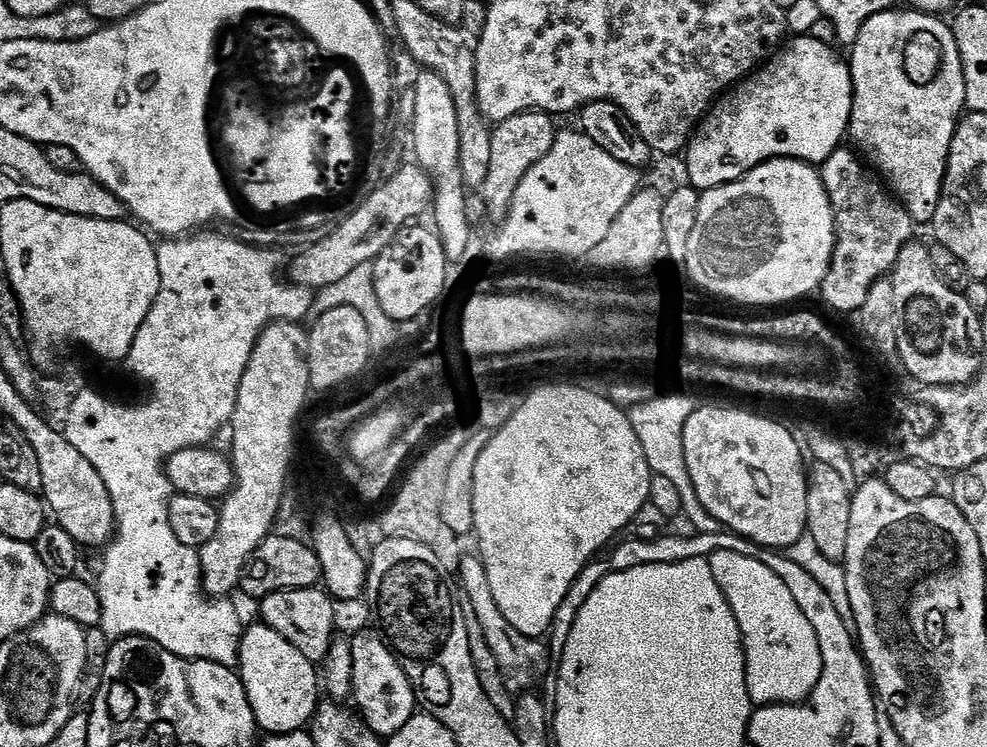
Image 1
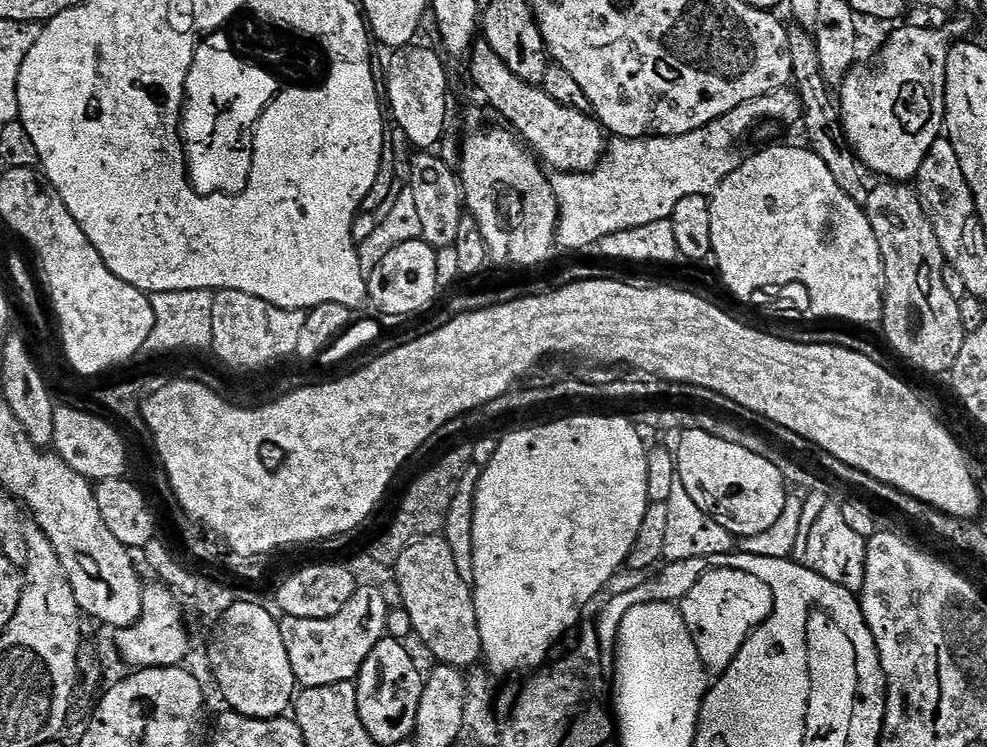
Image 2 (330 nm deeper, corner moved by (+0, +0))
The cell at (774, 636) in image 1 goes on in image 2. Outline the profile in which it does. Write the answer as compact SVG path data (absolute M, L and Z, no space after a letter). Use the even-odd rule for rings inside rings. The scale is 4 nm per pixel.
M715 568L702 574L702 578L690 586L685 596L680 597L678 607L690 630L690 638L694 638L705 673L719 674L732 665L749 634L773 611L773 592L768 584L748 571Z

